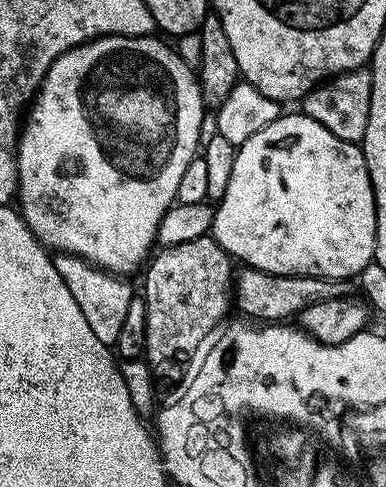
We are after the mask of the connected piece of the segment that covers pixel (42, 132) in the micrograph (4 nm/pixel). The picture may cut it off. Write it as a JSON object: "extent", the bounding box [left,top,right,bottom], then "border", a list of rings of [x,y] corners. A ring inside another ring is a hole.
{"extent":[16,35,204,275],"border":[[[154,35],[148,37],[96,37],[92,41],[86,41],[83,45],[78,45],[74,49],[70,49],[64,55],[60,55],[60,59],[56,59],[56,63],[52,63],[52,67],[48,67],[48,71],[42,80],[42,87],[38,90],[32,104],[29,106],[28,112],[24,117],[24,124],[21,126],[18,135],[18,195],[16,205],[22,214],[22,218],[26,221],[26,226],[34,232],[36,239],[42,242],[47,249],[57,251],[58,253],[74,253],[77,257],[82,257],[85,261],[92,262],[93,265],[98,266],[100,269],[107,269],[109,273],[119,275],[131,275],[130,273],[136,272],[138,268],[139,272],[143,268],[144,262],[151,256],[158,236],[158,224],[164,219],[164,215],[170,210],[171,205],[177,202],[180,179],[184,176],[184,171],[188,167],[188,163],[192,163],[192,159],[199,152],[200,142],[204,137],[204,132],[202,133],[202,113],[204,114],[204,106],[202,103],[202,92],[198,86],[198,78],[195,70],[187,66],[184,59],[171,46],[169,49],[164,42],[157,41],[156,38],[157,36]]]}

